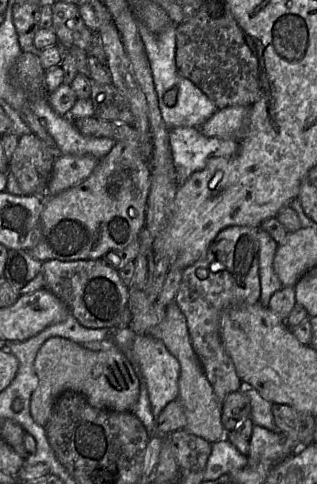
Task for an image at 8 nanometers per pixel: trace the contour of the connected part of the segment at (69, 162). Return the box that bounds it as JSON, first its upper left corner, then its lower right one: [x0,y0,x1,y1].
[46,155,99,196]

